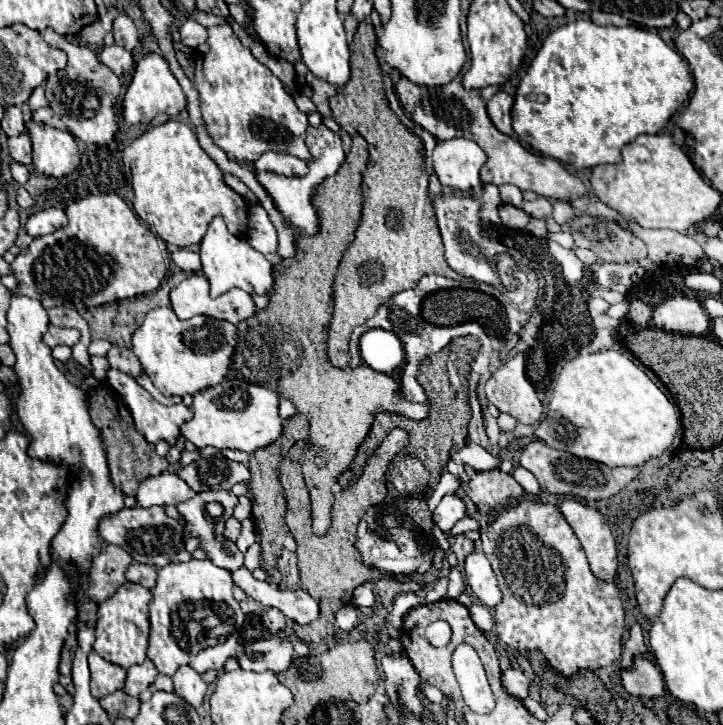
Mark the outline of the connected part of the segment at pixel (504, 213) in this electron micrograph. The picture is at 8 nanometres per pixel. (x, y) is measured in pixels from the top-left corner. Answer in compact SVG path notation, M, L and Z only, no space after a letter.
M500 204L498 214L500 214L502 222L514 230L524 230L524 226L530 222L530 216L512 204Z

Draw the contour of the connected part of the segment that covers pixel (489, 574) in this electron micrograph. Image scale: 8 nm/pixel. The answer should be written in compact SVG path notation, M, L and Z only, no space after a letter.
M472 552L466 556L464 574L470 590L480 598L480 602L488 608L494 608L502 600L502 592L498 588L496 574L482 552Z

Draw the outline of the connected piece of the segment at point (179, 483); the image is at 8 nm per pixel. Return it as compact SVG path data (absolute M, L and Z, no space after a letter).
M162 472L160 476L146 478L140 484L136 500L142 508L150 508L150 506L168 506L168 504L178 506L180 502L186 502L194 496L196 492L176 474Z

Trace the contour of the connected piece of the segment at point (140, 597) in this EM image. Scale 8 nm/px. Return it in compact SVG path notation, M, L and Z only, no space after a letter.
M126 582L118 588L118 592L100 602L98 606L98 622L96 622L96 642L94 650L108 662L114 662L122 668L130 668L134 664L144 662L150 634L148 620L148 604L152 602L152 592L140 584Z

